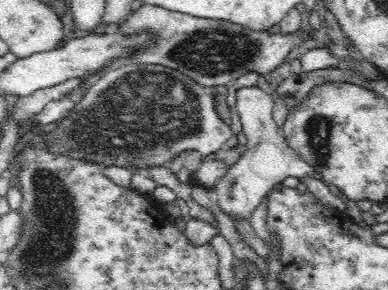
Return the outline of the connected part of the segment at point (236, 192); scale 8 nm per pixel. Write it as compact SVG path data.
M259 87L241 88L235 94L235 110L244 126L243 144L240 145L239 158L231 165L227 178L215 188L221 211L231 216L250 217L265 198L266 192L277 184L308 178L314 172L309 163L304 162L289 145L282 131L273 119L275 98Z

